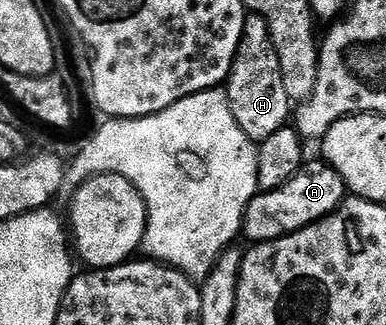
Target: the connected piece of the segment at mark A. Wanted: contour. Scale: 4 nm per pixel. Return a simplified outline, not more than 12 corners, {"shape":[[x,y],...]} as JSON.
{"shape":[[323,159],[244,212],[249,242],[273,241],[329,217],[346,186]]}

